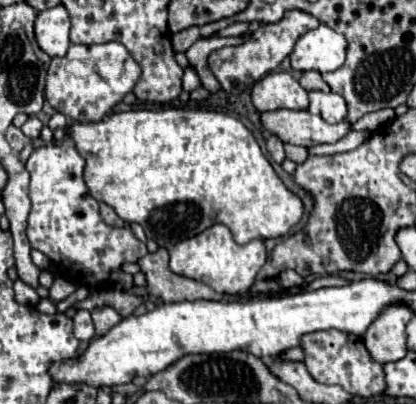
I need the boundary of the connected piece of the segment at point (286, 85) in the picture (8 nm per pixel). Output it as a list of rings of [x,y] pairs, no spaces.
[[[270,72],[258,84],[252,86],[252,104],[260,112],[272,112],[272,110],[280,110],[280,108],[288,108],[288,110],[308,110],[308,102],[310,102],[308,100],[308,92],[288,72]]]

